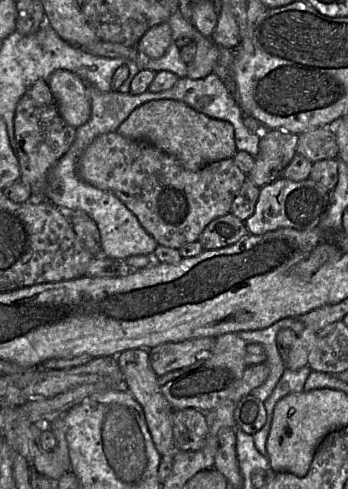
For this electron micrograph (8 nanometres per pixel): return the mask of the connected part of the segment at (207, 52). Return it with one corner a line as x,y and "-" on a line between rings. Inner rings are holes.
196,32
194,38
196,54
192,62
187,64
187,78
204,78
215,69
218,61
220,47
218,47
210,37
205,37
200,32

